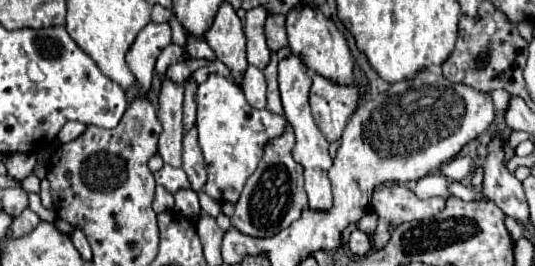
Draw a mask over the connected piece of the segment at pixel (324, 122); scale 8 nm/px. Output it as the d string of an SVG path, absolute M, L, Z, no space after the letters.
M320 75L312 77L312 87L310 87L312 117L330 143L342 137L346 121L356 111L360 95L362 87L358 85L344 87Z

